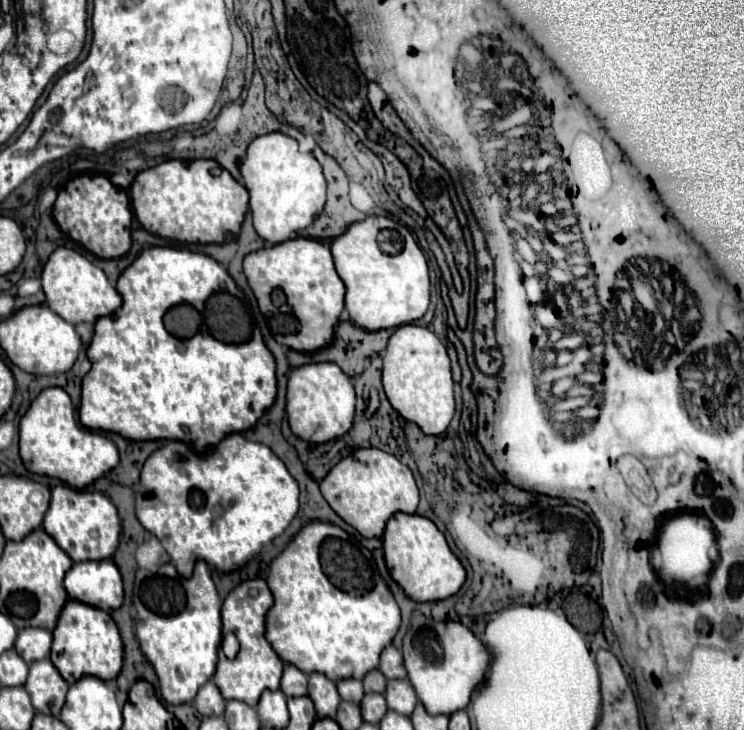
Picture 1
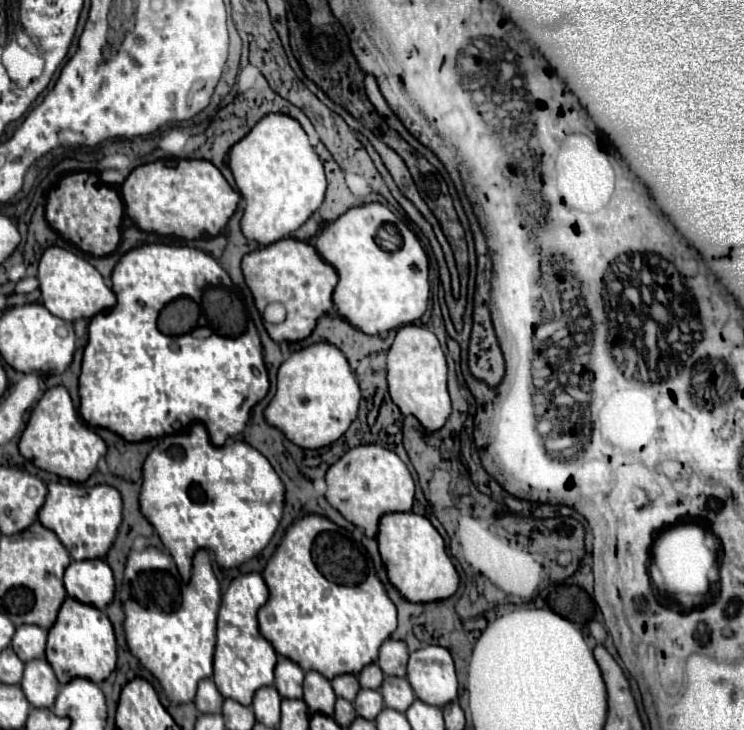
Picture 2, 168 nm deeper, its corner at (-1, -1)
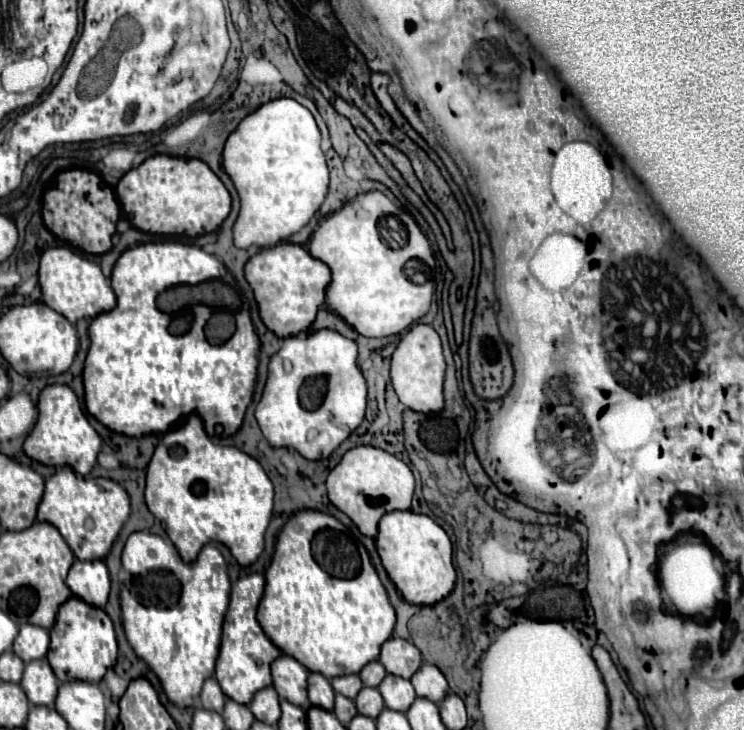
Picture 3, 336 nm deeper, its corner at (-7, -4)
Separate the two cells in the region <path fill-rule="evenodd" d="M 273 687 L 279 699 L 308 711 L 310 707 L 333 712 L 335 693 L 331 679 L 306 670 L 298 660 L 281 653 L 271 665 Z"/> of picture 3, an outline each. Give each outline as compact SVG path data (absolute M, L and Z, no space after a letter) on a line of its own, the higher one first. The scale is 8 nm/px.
M281 653L271 665L273 687L279 699L288 700L308 711L311 704L307 696L309 671L292 656Z
M308 673L307 696L311 707L324 708L324 711L333 712L335 706L335 693L331 679L319 673Z

